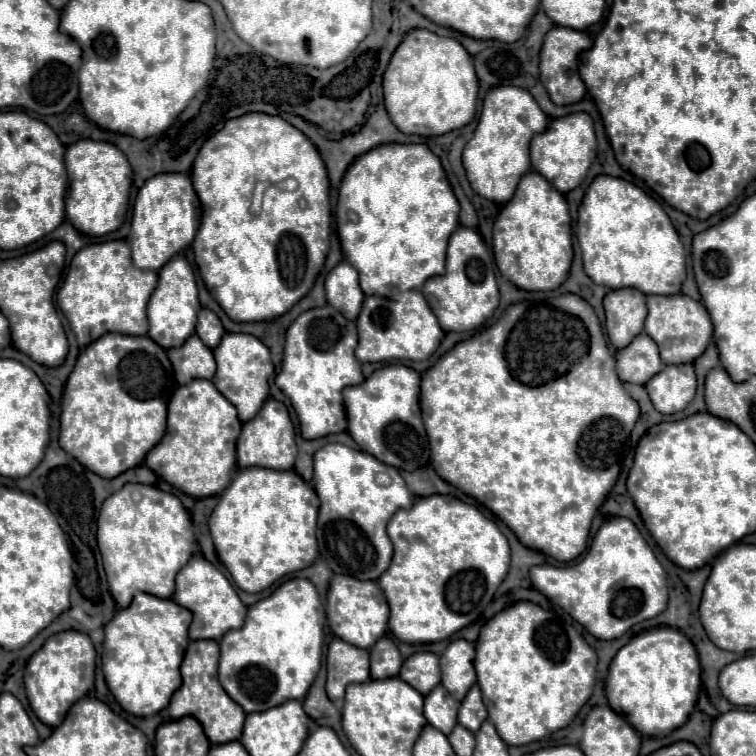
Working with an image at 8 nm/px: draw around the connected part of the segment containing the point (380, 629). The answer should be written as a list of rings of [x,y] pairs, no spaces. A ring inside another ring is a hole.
[[[335,575],[327,595],[327,621],[331,631],[343,641],[361,649],[369,649],[371,645],[375,645],[375,641],[385,635],[389,621],[389,605],[379,583],[359,581],[347,575]]]

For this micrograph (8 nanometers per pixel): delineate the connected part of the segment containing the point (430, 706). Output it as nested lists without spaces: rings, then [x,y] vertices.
[[[437,685],[427,697],[425,697],[425,717],[429,721],[429,725],[433,725],[435,729],[439,729],[441,733],[449,735],[451,729],[457,723],[457,709],[459,709],[459,701],[455,701],[447,689],[443,689],[443,685]]]

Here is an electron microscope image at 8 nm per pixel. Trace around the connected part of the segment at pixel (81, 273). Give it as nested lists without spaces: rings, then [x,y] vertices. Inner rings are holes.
[[[127,241],[93,243],[73,257],[65,283],[57,291],[56,303],[67,317],[79,347],[91,345],[109,331],[147,335],[147,301],[157,282],[157,273],[135,269]]]

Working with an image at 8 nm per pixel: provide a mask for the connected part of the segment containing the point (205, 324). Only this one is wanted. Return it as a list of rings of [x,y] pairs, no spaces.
[[[201,309],[199,311],[199,323],[197,323],[197,335],[199,339],[209,347],[209,349],[215,349],[221,341],[221,337],[225,335],[225,329],[219,321],[219,317],[209,311],[209,309]]]

